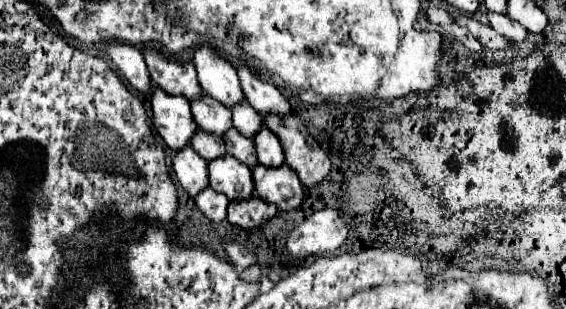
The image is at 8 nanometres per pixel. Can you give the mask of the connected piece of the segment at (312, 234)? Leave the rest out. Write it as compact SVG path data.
M335 209L315 211L287 237L287 249L293 257L335 253L347 239L347 227Z

